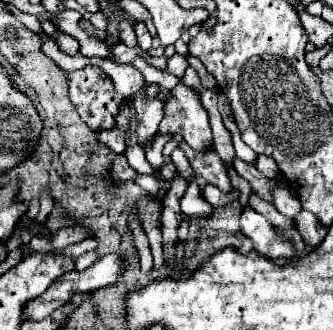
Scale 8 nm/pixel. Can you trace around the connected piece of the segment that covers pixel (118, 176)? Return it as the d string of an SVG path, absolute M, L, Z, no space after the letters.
M118 154L112 164L112 178L116 182L128 182L128 180L134 180L134 176L136 176L136 172L128 166L124 154Z

